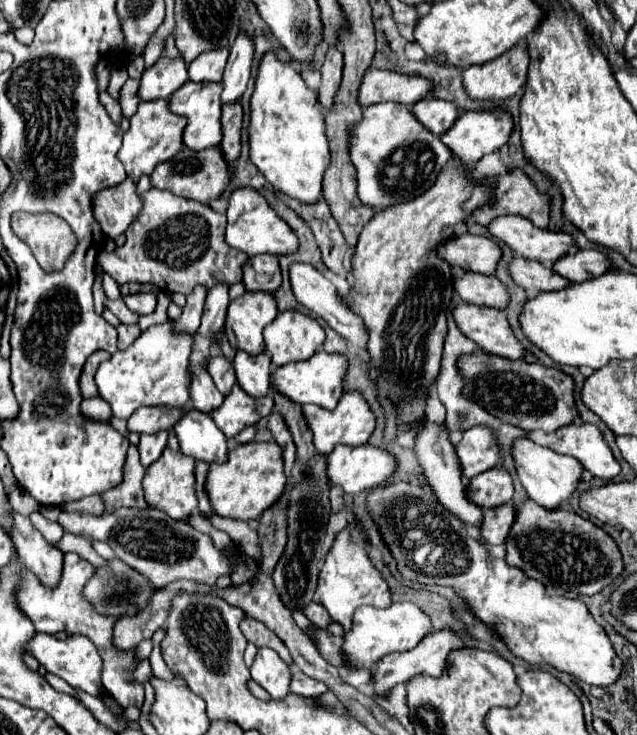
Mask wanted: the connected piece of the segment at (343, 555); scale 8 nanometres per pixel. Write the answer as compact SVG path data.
M353 517L353 521L349 525L345 525L339 533L335 533L333 545L331 545L331 549L325 557L325 563L321 567L321 573L319 573L319 587L315 591L313 601L321 603L329 611L331 619L335 623L339 623L345 631L349 631L351 617L357 607L361 607L361 605L387 607L393 603L391 589L389 589L385 577L371 563L369 539L367 539L363 525L359 525L357 517Z

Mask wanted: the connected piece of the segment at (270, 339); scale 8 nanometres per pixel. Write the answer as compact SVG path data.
M281 311L273 323L263 329L267 353L275 367L291 361L309 359L325 341L323 327L299 311Z

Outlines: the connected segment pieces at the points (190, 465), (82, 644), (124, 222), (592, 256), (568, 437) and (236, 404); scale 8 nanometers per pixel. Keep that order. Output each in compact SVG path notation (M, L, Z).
M169 433L167 447L163 455L147 469L147 475L143 479L145 497L151 507L157 507L165 511L173 519L187 519L197 511L197 497L195 497L195 459L181 453L181 447L177 445L175 433Z
M35 633L35 637L27 643L27 651L33 653L33 657L49 671L59 675L61 679L65 679L71 687L79 687L91 695L99 695L101 689L101 657L97 653L97 647L93 645L93 641L89 641L83 635L71 635L65 641L53 637L53 635L45 635L45 633Z
M127 177L121 185L99 191L93 197L93 209L103 233L115 239L117 235L125 233L133 219L137 219L137 213L141 213L141 197L137 193L137 185Z
M575 249L563 259L553 263L553 269L573 283L583 283L585 279L605 275L607 271L611 271L611 267L613 267L613 261L605 253L595 249L591 251Z
M573 423L557 429L551 435L551 449L579 459L593 477L611 481L621 473L619 461L595 425Z
M233 385L229 397L225 397L223 405L211 413L215 425L223 431L227 439L237 437L245 427L259 423L259 419L267 417L273 411L273 397L249 397L239 385Z

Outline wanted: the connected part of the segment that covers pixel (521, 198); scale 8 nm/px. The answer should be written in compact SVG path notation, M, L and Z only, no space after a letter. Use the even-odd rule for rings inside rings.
M521 169L509 175L495 177L495 203L493 207L481 207L473 213L473 219L485 227L499 215L523 215L533 221L533 225L547 227L551 213L551 197L539 193L537 185Z

